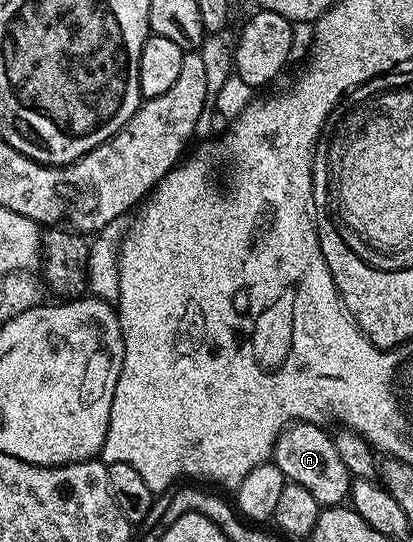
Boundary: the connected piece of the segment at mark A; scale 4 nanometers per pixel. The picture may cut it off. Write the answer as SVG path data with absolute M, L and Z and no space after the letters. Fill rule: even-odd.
M297 421L283 429L272 449L271 460L282 475L293 485L306 487L322 507L339 505L348 496L348 488L354 480L346 463L338 459L338 447L334 447L329 430L308 421Z

